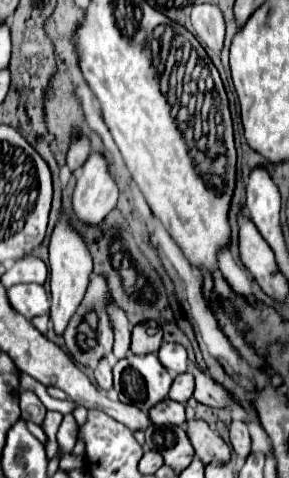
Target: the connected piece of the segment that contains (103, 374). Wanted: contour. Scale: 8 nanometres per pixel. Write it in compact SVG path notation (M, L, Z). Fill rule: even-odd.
M103 357L103 359L99 361L99 365L95 367L95 379L97 379L97 383L99 383L101 389L105 389L105 391L111 389L113 377L111 377L111 365L109 365L107 357Z

